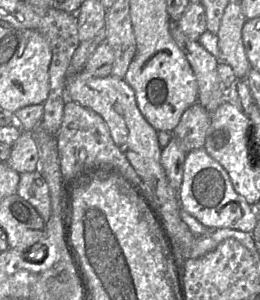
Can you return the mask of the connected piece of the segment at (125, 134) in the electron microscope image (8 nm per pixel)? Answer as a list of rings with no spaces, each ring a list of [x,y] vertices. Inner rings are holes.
[[[82,70],[67,79],[66,95],[69,99],[98,113],[106,122],[114,143],[146,185],[146,189],[142,187],[141,189],[162,227],[175,265],[184,273],[184,261],[190,257],[195,236],[180,216],[181,205],[178,192],[169,183],[161,163],[162,148],[158,142],[158,131],[140,112],[134,90],[124,78],[112,75],[95,77]]]

